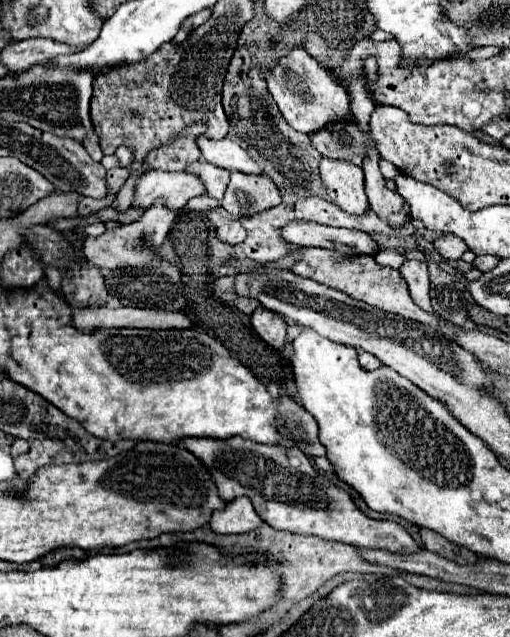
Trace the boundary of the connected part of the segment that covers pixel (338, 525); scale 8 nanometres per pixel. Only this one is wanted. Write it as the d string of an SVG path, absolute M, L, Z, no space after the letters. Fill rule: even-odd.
M189 438L183 442L187 450L193 450L211 470L213 480L217 482L221 498L225 502L247 496L251 498L257 514L269 526L277 530L287 530L303 536L319 536L331 542L345 542L359 548L379 548L393 554L411 554L419 552L417 542L409 532L393 520L373 520L365 516L351 496L329 482L311 460L297 448L283 446L265 446L259 442L249 442L245 438L231 438L229 442L209 442L207 438Z

